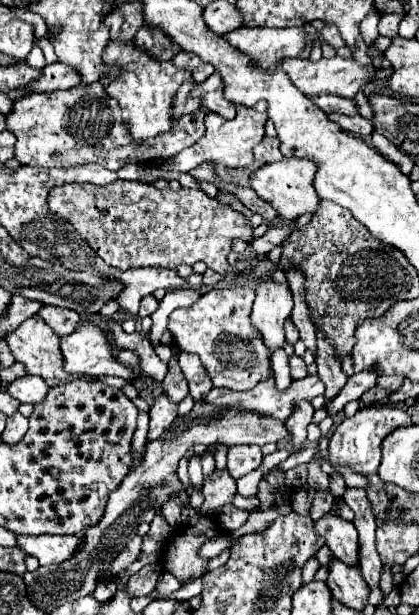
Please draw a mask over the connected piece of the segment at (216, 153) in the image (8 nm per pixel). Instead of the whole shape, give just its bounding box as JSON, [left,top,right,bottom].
[162,101,268,172]

